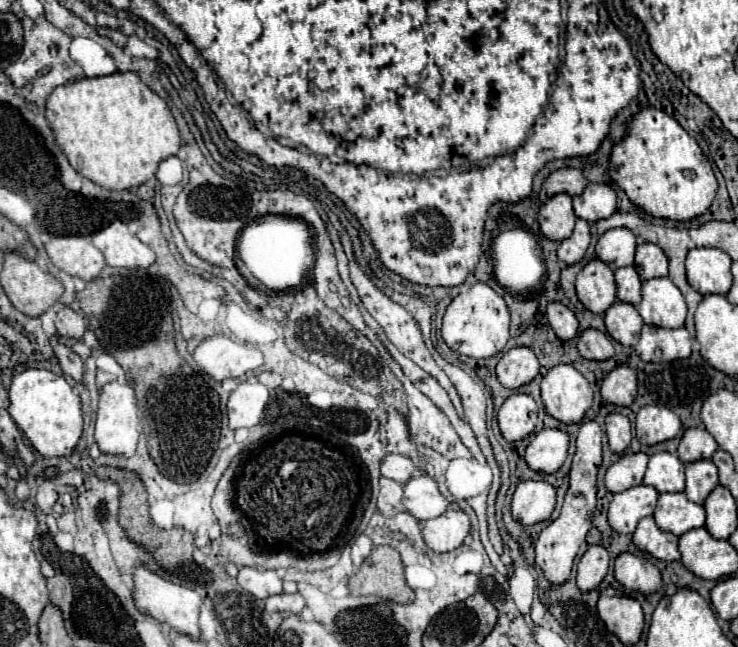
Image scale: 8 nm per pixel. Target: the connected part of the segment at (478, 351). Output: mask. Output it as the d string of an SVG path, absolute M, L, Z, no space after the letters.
M476 283L466 291L462 291L458 297L454 297L454 301L448 305L440 333L444 343L452 351L458 351L460 355L468 355L474 359L486 359L498 355L504 349L510 337L508 325L510 325L510 313L504 299L488 285Z

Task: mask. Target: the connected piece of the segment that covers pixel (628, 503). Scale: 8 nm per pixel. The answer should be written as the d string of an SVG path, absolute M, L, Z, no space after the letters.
M638 485L616 493L610 501L608 523L616 533L630 535L638 521L652 515L658 501L658 491L648 485Z

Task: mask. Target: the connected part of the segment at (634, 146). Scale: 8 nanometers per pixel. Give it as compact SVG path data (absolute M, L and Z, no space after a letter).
M642 109L630 121L626 139L612 149L610 177L638 209L672 221L692 221L704 215L718 191L710 161L698 143L662 109Z

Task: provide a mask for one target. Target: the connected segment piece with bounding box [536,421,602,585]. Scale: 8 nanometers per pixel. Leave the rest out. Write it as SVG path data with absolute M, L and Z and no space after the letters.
M596 421L582 423L576 437L576 453L570 467L570 487L560 511L560 517L554 519L548 527L542 529L536 541L536 565L544 571L546 579L552 585L562 585L568 581L574 557L592 525L592 513L596 509L596 473L602 463L602 429Z

